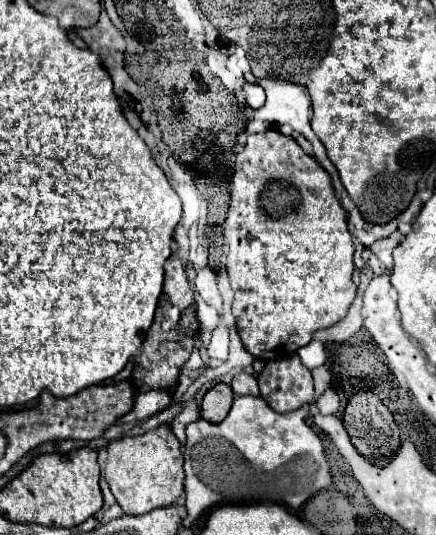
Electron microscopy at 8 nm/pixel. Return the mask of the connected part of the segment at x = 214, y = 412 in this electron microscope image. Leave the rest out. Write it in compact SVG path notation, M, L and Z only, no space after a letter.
M223 382L215 384L211 390L207 390L201 402L201 416L209 422L221 422L229 414L233 398L235 394L229 384L223 384Z

